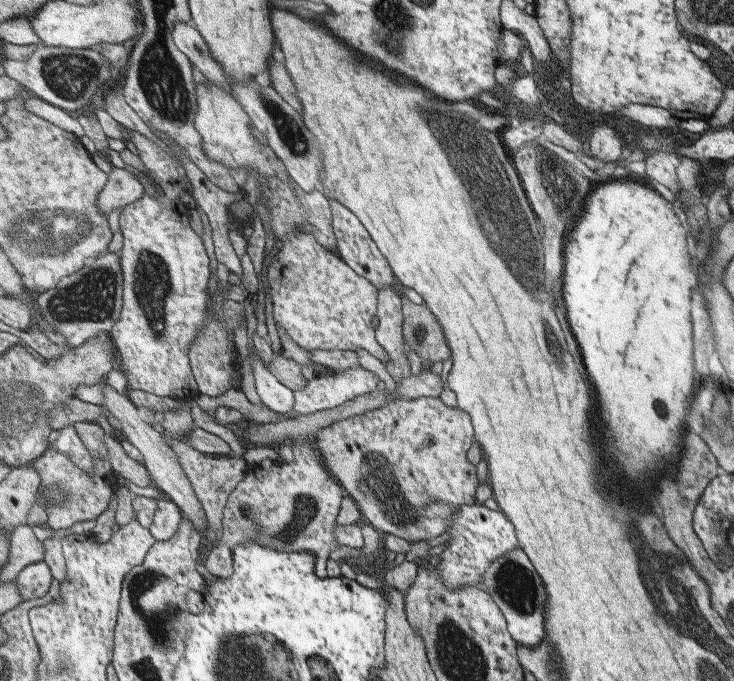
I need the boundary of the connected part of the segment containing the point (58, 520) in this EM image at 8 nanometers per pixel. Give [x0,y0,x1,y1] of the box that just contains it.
[33,446,114,532]

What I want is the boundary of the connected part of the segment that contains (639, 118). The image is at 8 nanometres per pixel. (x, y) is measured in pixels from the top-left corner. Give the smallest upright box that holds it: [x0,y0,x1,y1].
[618,104,680,129]

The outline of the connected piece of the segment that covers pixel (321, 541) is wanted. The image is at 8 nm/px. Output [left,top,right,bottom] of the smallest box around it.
[208,438,342,577]

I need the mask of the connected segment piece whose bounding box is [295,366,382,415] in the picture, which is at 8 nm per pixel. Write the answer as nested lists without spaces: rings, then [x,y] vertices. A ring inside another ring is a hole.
[[[362,366],[353,367],[344,371],[332,372],[332,375],[317,375],[308,381],[308,384],[296,393],[296,413],[306,415],[316,413],[322,410],[340,407],[340,405],[360,397],[361,394],[372,392],[376,383],[382,383],[382,380],[376,378],[372,371],[364,369]]]

